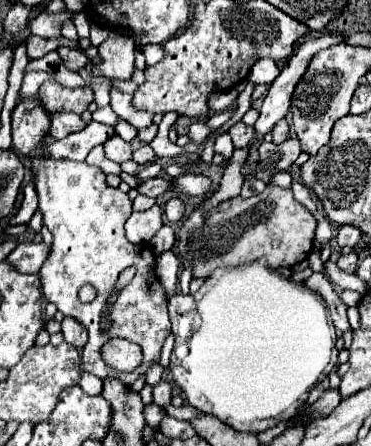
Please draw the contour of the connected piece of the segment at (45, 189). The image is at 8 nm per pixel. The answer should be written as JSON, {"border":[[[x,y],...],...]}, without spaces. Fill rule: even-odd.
{"border":[[[32,158],[32,176],[34,176],[34,186],[36,186],[36,194],[38,194],[38,210],[44,214],[44,224],[50,228],[50,232],[54,234],[54,242],[52,242],[52,252],[50,252],[50,260],[46,260],[46,264],[42,266],[42,290],[48,302],[56,304],[56,308],[64,314],[64,316],[72,316],[78,322],[82,322],[88,328],[88,342],[84,346],[82,352],[82,368],[84,372],[92,372],[98,378],[106,378],[106,376],[114,376],[114,370],[102,360],[102,346],[112,340],[112,338],[124,338],[130,342],[136,342],[142,348],[142,364],[134,370],[134,372],[124,372],[120,374],[120,380],[126,384],[132,384],[140,374],[146,374],[146,370],[150,368],[152,362],[156,362],[160,358],[160,350],[162,344],[170,332],[170,320],[168,320],[168,310],[166,310],[166,300],[164,300],[164,288],[158,282],[158,276],[154,274],[154,254],[150,250],[150,246],[136,246],[130,244],[126,234],[124,234],[124,222],[128,220],[128,216],[132,214],[132,202],[128,198],[128,194],[120,192],[118,188],[110,188],[106,184],[106,176],[100,168],[90,166],[86,162],[70,162],[70,160],[56,160],[56,158]],[[134,266],[136,268],[136,276],[134,280],[124,286],[118,294],[116,304],[112,306],[110,314],[112,314],[112,328],[108,332],[100,330],[100,314],[106,306],[106,300],[110,296],[112,286],[118,280],[118,274],[128,268]],[[82,284],[92,284],[98,292],[98,296],[90,302],[90,304],[82,304],[78,300],[78,290]]]}

